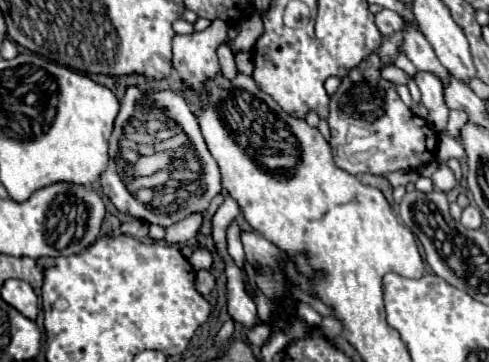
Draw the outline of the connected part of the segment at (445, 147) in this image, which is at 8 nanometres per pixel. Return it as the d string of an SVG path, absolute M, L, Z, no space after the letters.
M440 139L438 141L438 155L442 157L442 153L450 153L452 157L456 157L456 159L466 159L466 151L464 151L464 147L462 147L462 143L458 143L458 141L452 141L452 139Z

